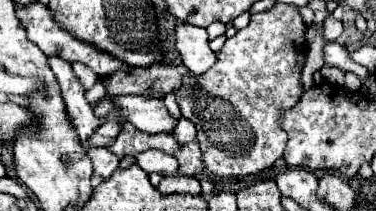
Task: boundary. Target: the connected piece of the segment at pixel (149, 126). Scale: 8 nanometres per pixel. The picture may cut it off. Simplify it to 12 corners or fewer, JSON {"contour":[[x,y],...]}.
{"contour":[[112,98],[110,122],[128,120],[148,134],[172,132],[176,120],[162,100]]}

